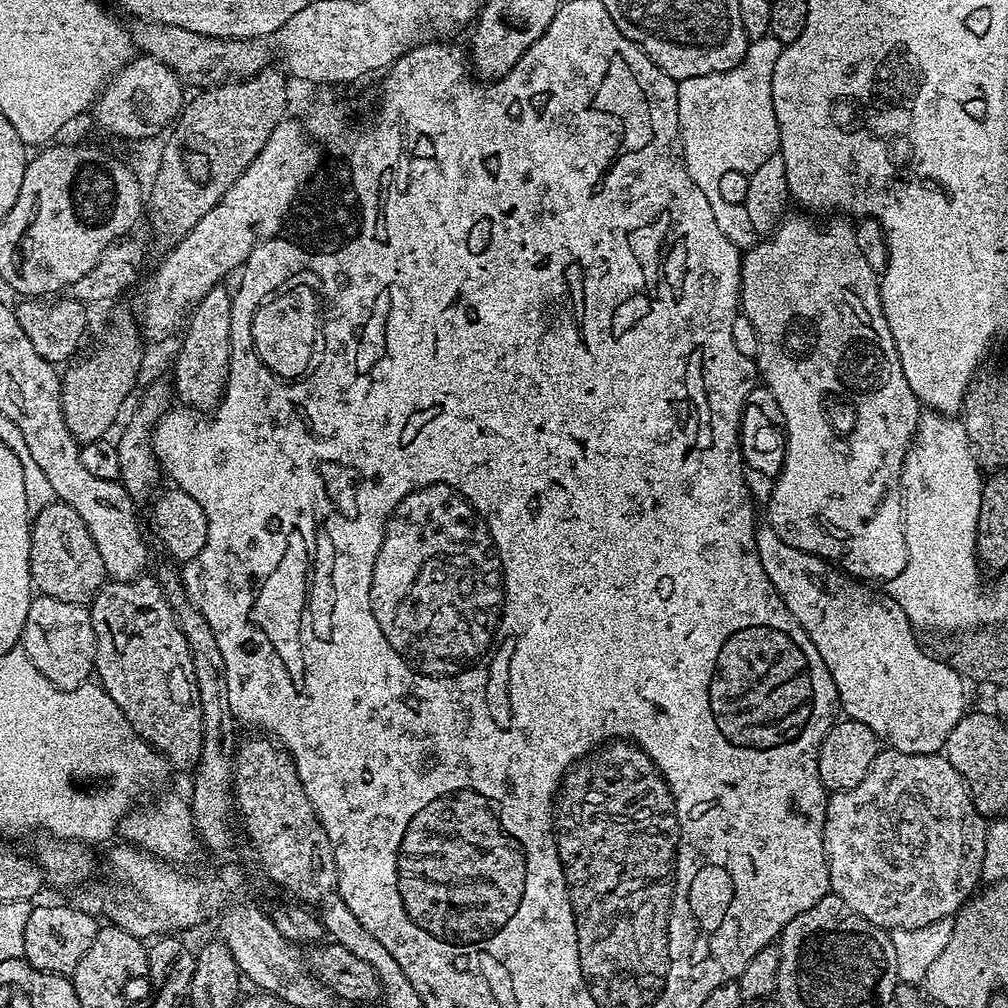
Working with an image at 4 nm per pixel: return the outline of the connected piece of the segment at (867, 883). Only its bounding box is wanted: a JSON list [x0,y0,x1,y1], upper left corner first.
[824,750,987,930]

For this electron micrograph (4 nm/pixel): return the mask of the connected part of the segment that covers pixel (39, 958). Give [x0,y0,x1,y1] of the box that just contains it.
[24,904,97,977]

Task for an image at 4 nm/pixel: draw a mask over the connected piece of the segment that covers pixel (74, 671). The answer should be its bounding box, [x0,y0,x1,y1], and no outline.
[22,595,96,692]

